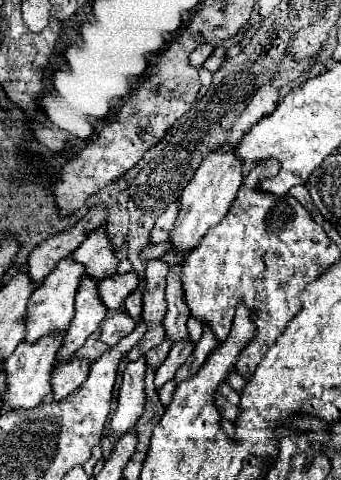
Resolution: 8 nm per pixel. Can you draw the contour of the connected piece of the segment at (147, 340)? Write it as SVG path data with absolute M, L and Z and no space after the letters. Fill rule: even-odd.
M161 259L149 261L145 269L145 287L143 287L143 311L141 319L147 325L147 333L137 341L137 345L127 351L127 361L137 361L147 351L157 347L165 339L163 319L167 313L165 301L167 265Z

